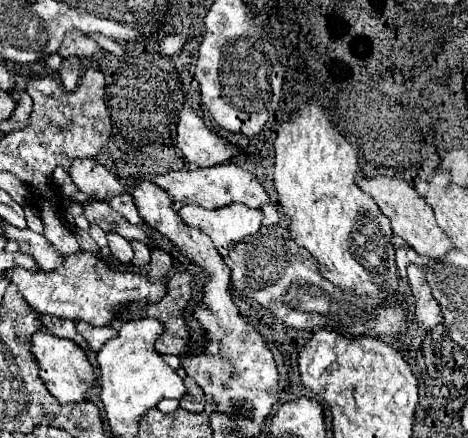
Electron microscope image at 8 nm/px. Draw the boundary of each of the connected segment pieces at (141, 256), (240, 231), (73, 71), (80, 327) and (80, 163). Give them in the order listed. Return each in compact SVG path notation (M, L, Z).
M137 240L131 242L131 248L133 248L133 252L135 252L131 264L133 264L133 266L141 266L141 268L147 266L147 264L149 264L149 248L147 248L143 242L137 242Z
M189 204L179 210L179 216L183 218L183 222L207 234L221 256L227 256L227 248L231 242L255 234L263 218L261 210L247 208L245 204L229 204L217 210L205 210Z
M69 56L69 58L63 60L61 68L57 70L59 76L61 76L63 88L65 88L67 92L75 90L75 86L77 86L77 80L79 80L79 64L81 64L81 62L79 62L77 56Z
M77 324L75 328L77 328L77 332L87 340L87 344L91 346L91 350L95 350L95 352L105 344L105 340L109 340L109 338L113 338L113 336L117 334L115 326L95 328L95 326L91 326L91 324Z
M73 160L69 176L79 192L95 196L95 200L111 200L113 196L127 192L121 180L95 160Z

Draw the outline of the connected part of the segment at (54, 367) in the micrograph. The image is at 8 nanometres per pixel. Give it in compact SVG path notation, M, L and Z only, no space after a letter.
M35 332L31 336L31 352L35 362L39 364L39 378L59 402L81 402L85 392L95 386L95 372L85 352L73 340L57 338L49 332Z

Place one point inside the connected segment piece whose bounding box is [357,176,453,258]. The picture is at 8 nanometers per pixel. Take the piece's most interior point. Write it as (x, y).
(411, 219)

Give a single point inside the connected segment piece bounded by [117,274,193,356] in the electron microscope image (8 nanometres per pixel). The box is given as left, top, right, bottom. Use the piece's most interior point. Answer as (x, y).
(175, 340)

